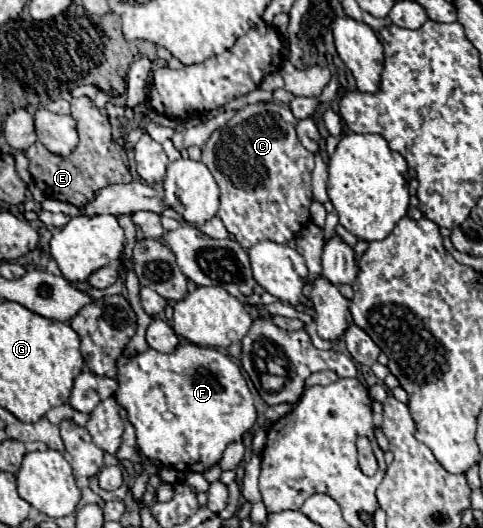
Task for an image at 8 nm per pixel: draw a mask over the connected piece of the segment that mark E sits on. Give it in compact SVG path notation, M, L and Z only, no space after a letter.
M88 97L72 99L70 115L76 121L80 141L68 157L62 157L62 155L46 157L46 149L36 149L34 145L26 151L26 157L30 161L30 175L34 183L44 191L46 197L62 199L76 207L82 207L84 203L88 203L88 199L92 199L94 191L98 191L100 187L106 187L112 183L130 183L132 175L128 167L124 165L124 161L120 159L120 153L116 151L108 117L102 115Z

